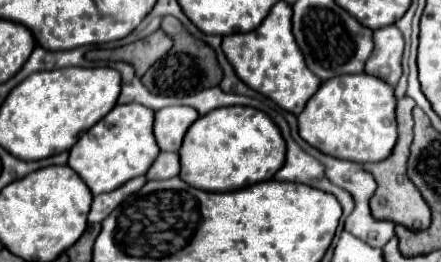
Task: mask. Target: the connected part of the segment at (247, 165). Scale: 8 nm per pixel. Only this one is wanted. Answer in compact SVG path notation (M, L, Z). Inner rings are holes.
M223 107L199 117L191 125L179 157L179 177L187 181L187 185L207 191L235 191L273 179L285 161L285 141L279 127L263 111L253 107Z

